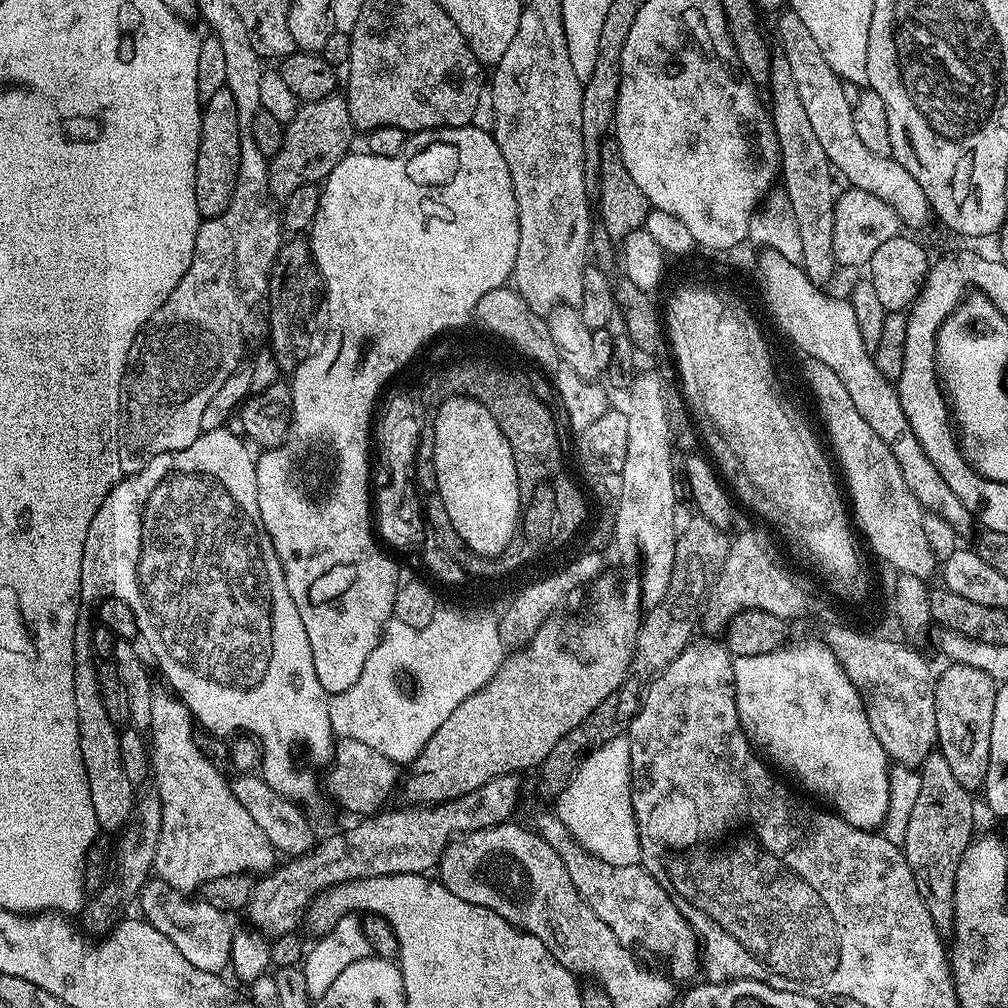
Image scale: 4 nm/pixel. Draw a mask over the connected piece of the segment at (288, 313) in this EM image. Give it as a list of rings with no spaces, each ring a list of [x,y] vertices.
[[[292,238],[281,243],[280,253],[268,276],[268,303],[266,305],[266,332],[272,335],[270,352],[275,357],[281,373],[291,374],[296,371],[298,355],[292,336],[300,336],[304,328],[312,324],[316,311],[322,308],[322,277],[316,270],[312,259],[309,241],[304,238]]]

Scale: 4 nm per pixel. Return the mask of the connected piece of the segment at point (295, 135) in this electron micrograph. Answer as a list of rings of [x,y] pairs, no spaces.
[[[333,94],[321,100],[301,103],[300,109],[284,129],[282,150],[278,150],[278,154],[268,162],[273,200],[283,202],[294,194],[294,190],[298,190],[298,186],[323,181],[330,170],[338,166],[341,158],[349,155],[353,147],[352,135],[354,129],[348,113],[348,101],[343,95]]]

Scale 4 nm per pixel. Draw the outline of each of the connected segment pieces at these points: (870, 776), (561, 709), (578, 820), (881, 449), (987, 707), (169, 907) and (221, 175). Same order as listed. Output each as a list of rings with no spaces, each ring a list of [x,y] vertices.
[[[823,639],[800,640],[797,644],[792,643],[785,643],[773,652],[767,652],[766,654],[738,656],[733,659],[732,669],[734,670],[734,682],[732,685],[736,687],[736,710],[742,730],[746,734],[749,742],[752,743],[753,749],[773,769],[785,768],[786,771],[793,772],[800,779],[801,786],[809,792],[809,794],[807,793],[809,797],[817,796],[818,799],[825,800],[825,802],[820,802],[827,805],[837,816],[841,816],[850,826],[867,828],[869,830],[879,829],[883,825],[886,814],[888,813],[888,807],[890,806],[890,778],[888,777],[890,761],[886,750],[882,750],[878,738],[874,738],[874,730],[870,730],[870,718],[868,717],[865,697],[862,695],[860,689],[854,686],[854,682],[850,682],[846,670],[842,670],[838,658],[834,658],[834,654],[828,649],[828,645],[824,643]]]
[[[630,578],[629,587],[630,589],[626,594],[620,594],[613,590],[612,583],[606,582],[602,586],[601,597],[595,602],[594,614],[596,614],[596,617],[589,624],[575,622],[571,627],[568,627],[567,624],[548,625],[548,628],[540,633],[540,636],[532,637],[530,643],[523,645],[522,650],[513,651],[516,653],[513,656],[511,653],[505,659],[500,669],[494,674],[492,681],[482,691],[475,692],[470,698],[466,698],[466,702],[462,702],[462,706],[458,706],[458,710],[454,710],[454,714],[450,714],[450,718],[446,718],[446,722],[442,722],[442,726],[438,726],[438,730],[434,730],[434,738],[430,738],[430,742],[426,742],[422,754],[418,754],[418,758],[412,761],[403,777],[402,792],[404,788],[404,796],[408,799],[405,801],[412,806],[445,804],[448,800],[457,800],[474,790],[478,790],[483,784],[499,776],[524,774],[527,768],[539,769],[541,762],[554,750],[554,746],[558,746],[558,742],[562,738],[566,738],[566,734],[570,734],[570,730],[574,730],[574,726],[581,724],[598,706],[598,702],[606,702],[606,698],[610,698],[610,694],[614,694],[614,690],[618,690],[624,684],[631,662],[632,648],[635,646],[636,632],[639,630],[642,621],[642,601],[639,585],[635,579]]]
[[[627,735],[614,738],[580,761],[571,782],[555,801],[554,811],[573,838],[602,862],[640,864],[638,826],[632,813],[632,763]]]
[[[809,359],[805,364],[804,380],[820,407],[824,428],[840,459],[839,471],[850,497],[850,512],[855,527],[864,531],[873,554],[896,568],[897,573],[908,573],[925,582],[931,581],[931,576],[935,577],[938,572],[938,558],[930,550],[930,542],[926,542],[926,534],[922,530],[924,512],[918,499],[910,492],[910,487],[906,486],[897,459],[886,443],[874,434],[869,423],[858,414],[853,399],[833,370],[816,360]]]
[[[949,663],[948,668],[939,669],[936,676],[936,689],[934,690],[934,714],[936,715],[936,742],[938,750],[946,758],[946,762],[950,762],[950,771],[954,773],[954,778],[958,778],[958,782],[962,782],[962,786],[969,790],[983,789],[984,779],[986,778],[986,766],[988,765],[988,755],[990,754],[990,726],[994,726],[994,698],[996,697],[997,681],[990,678],[990,674],[986,674],[982,670],[976,670],[974,666],[966,666],[965,664]]]
[[[152,878],[140,892],[138,907],[144,911],[141,912],[143,919],[162,934],[166,934],[166,938],[170,938],[170,942],[174,942],[174,946],[178,946],[178,950],[194,966],[198,966],[198,970],[223,973],[232,958],[233,929],[220,924],[226,920],[226,913],[210,906],[210,902],[203,898],[191,900],[192,898],[189,893],[179,892],[163,880]]]
[[[224,87],[218,94],[203,101],[199,113],[200,145],[198,146],[198,162],[196,163],[196,197],[201,217],[217,216],[230,206],[230,198],[234,198],[234,186],[238,182],[238,162],[240,161],[240,127],[238,126],[238,106],[234,106],[234,94]]]

